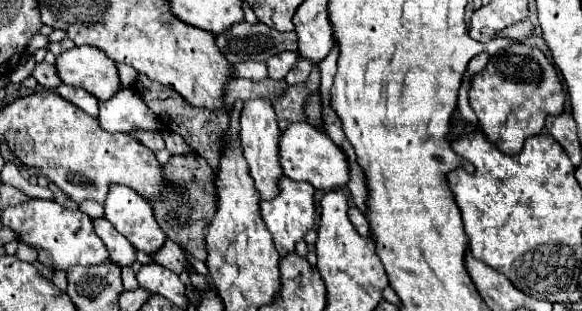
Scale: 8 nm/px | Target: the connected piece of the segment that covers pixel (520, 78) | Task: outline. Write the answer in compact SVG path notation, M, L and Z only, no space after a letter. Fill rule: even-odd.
M520 42L490 56L486 68L472 78L470 106L476 112L486 138L504 154L518 154L526 138L544 130L546 116L564 112L564 102L566 96L556 68L538 48Z

